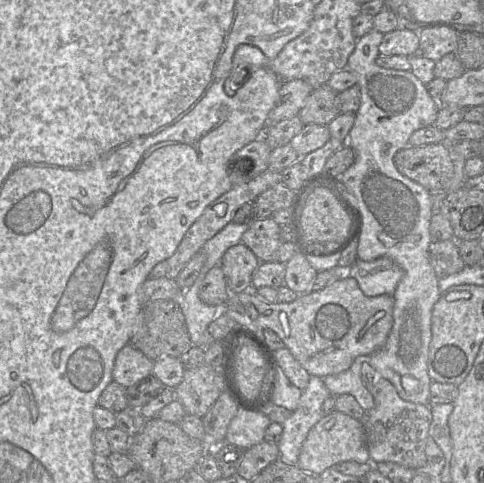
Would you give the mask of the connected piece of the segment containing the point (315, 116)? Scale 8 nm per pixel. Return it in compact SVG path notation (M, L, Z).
M327 84L313 89L297 117L304 125L328 126L340 114L336 106L336 95Z

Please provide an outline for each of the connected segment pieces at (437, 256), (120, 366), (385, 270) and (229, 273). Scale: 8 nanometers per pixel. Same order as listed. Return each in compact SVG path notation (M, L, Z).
M455 239L432 242L429 246L429 260L438 279L456 274L466 267Z
M130 344L125 345L115 358L113 381L129 388L152 375L154 361Z
M381 257L373 261L357 259L350 267L354 278L367 297L392 295L403 277L402 269L390 258Z
M239 243L230 247L219 264L230 293L253 291L251 289L252 275L260 263L262 262L244 244Z

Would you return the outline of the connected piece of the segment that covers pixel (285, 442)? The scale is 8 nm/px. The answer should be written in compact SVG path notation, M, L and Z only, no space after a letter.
M310 376L297 409L282 423L282 435L277 445L279 459L285 464L298 466L302 445L311 428L325 416L322 405L330 395L321 377Z

